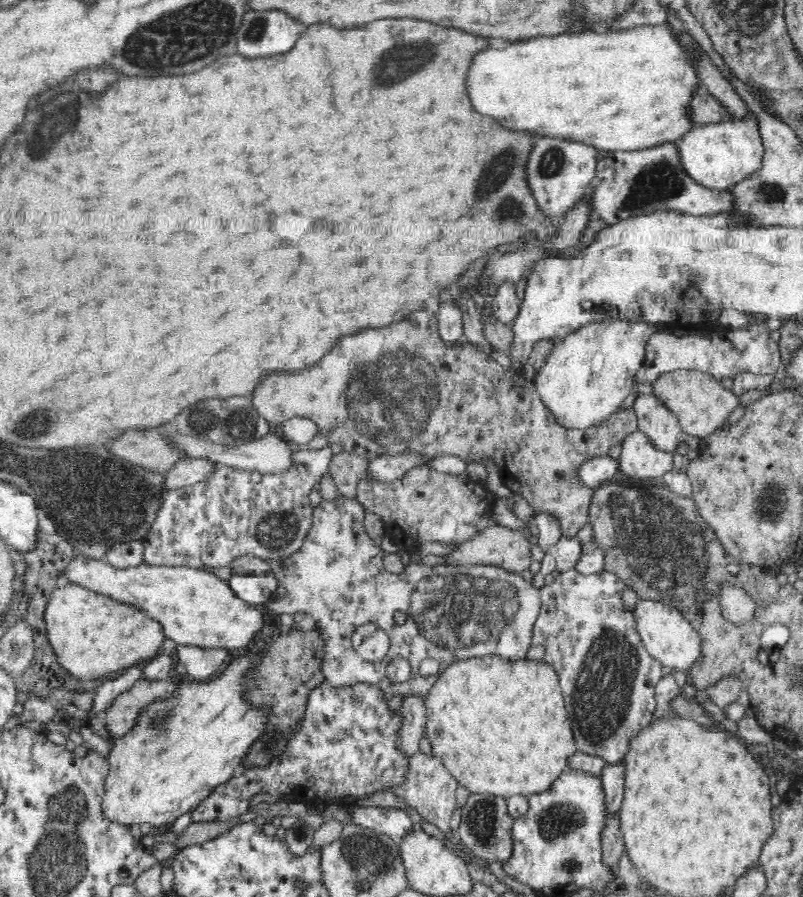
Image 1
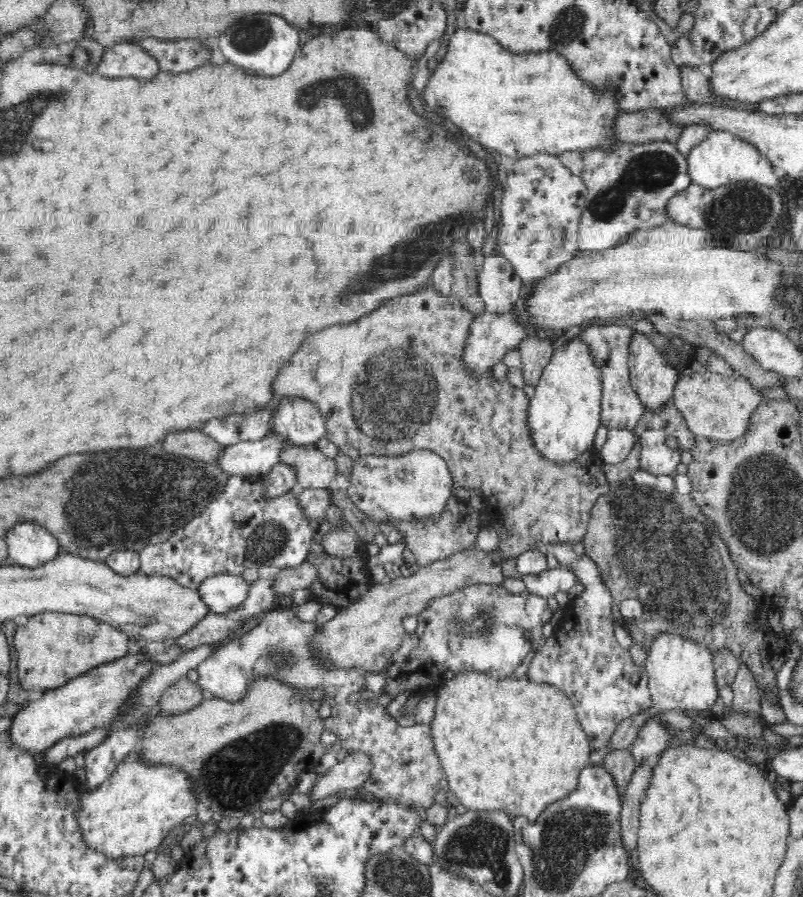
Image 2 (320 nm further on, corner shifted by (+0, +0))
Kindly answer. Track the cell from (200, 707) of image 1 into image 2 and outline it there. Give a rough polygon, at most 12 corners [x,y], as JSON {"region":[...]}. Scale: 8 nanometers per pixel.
{"region":[[133,751],[85,795],[86,843],[156,850],[200,812],[180,765]]}

